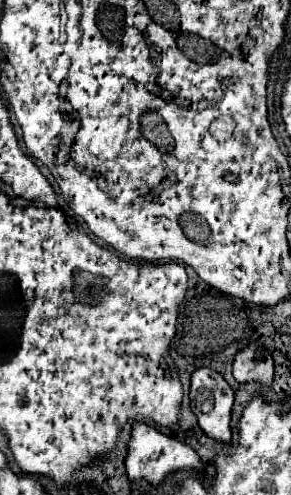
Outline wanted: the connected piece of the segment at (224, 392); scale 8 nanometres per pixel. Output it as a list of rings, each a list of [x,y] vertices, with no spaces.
[[[195,370],[191,376],[191,410],[199,418],[201,430],[223,444],[231,444],[231,410],[235,394],[231,386],[211,370]]]

